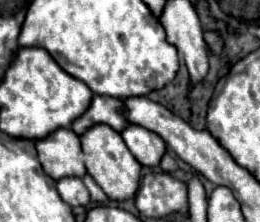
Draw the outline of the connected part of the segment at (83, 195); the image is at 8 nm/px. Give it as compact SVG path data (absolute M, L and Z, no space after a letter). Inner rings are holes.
M68 176L58 180L60 198L70 206L90 206L90 194L82 182L82 178Z

